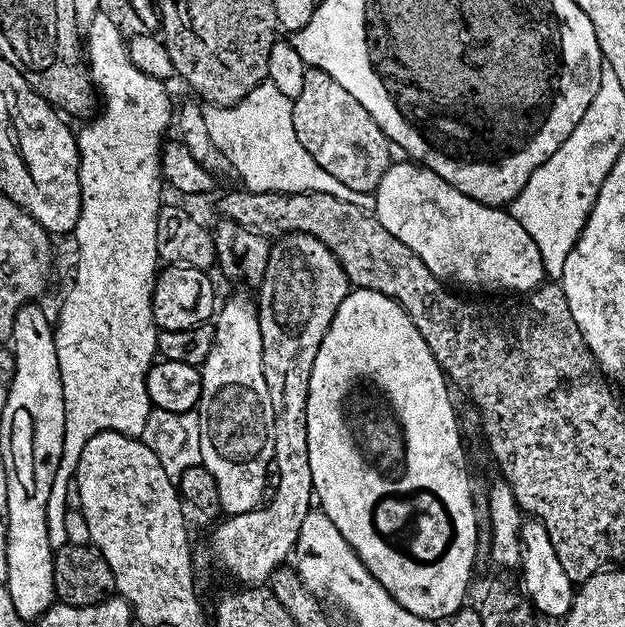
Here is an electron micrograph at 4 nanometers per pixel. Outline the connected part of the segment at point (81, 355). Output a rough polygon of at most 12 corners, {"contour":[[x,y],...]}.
{"contour":[[115,21],[87,29],[105,113],[76,133],[77,277],[47,500],[100,432],[140,437],[158,355],[161,150],[175,104]]}

